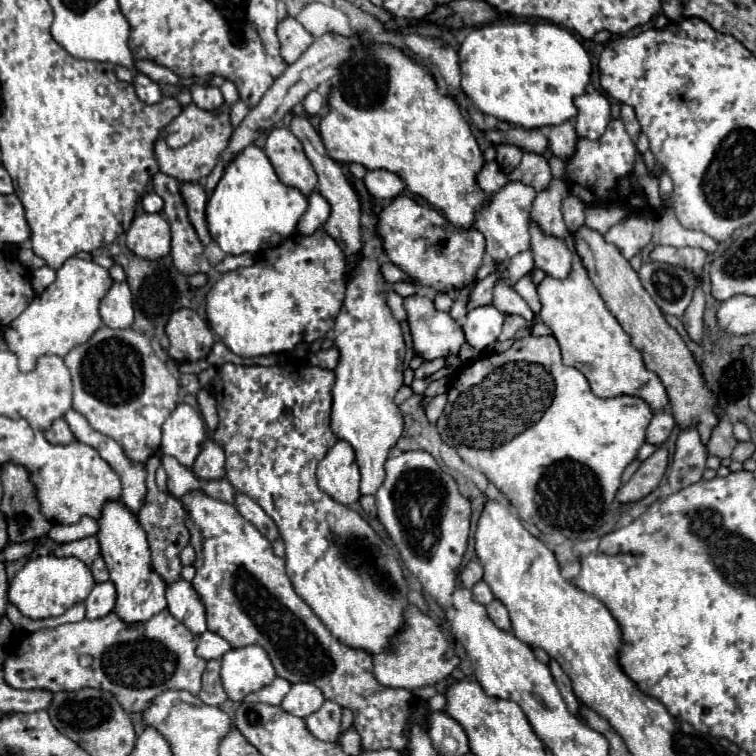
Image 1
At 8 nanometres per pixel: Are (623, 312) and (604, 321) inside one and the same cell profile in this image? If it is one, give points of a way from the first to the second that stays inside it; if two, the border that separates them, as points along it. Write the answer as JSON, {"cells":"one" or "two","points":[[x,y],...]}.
{"cells":"two","points":[[586,270],[592,284],[594,284],[602,300],[604,300],[606,308],[618,320],[624,332],[630,336],[632,346],[642,353],[644,363]]}

